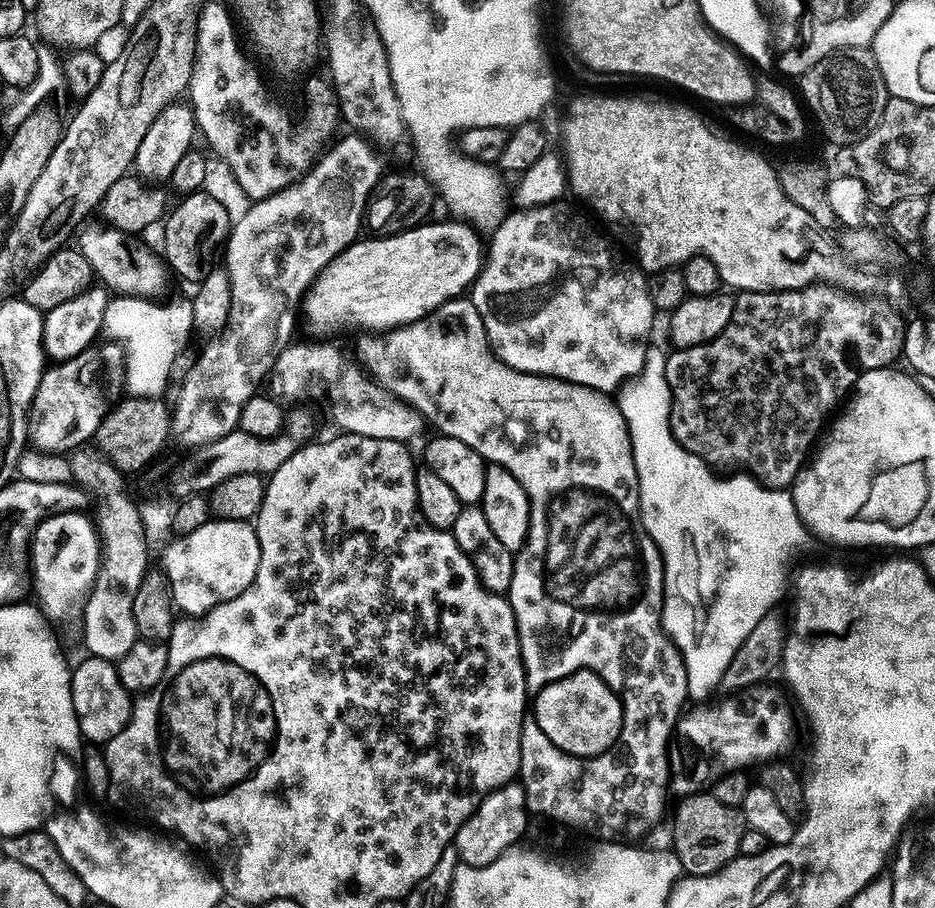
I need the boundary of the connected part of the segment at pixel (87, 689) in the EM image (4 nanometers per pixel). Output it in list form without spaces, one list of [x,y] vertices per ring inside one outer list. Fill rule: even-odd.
[[[89,655],[88,660],[84,660],[80,665],[75,665],[72,674],[72,701],[76,717],[80,723],[80,735],[85,741],[93,740],[93,745],[103,746],[109,740],[113,740],[116,735],[127,726],[132,718],[133,697],[121,680],[117,665],[110,660],[103,660],[100,656]]]

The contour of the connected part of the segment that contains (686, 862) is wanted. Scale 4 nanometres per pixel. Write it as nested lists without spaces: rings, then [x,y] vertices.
[[[700,790],[696,793],[698,793],[697,796],[686,797],[676,808],[676,821],[672,824],[673,845],[671,844],[671,847],[679,858],[681,869],[685,873],[693,876],[705,876],[715,871],[717,866],[723,866],[729,860],[734,860],[740,855],[740,843],[746,825],[737,809],[718,802],[718,798],[714,798],[707,791]]]

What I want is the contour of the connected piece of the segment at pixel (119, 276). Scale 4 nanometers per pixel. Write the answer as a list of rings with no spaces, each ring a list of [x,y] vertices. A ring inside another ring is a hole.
[[[104,230],[108,232],[90,232],[78,243],[78,251],[87,258],[97,272],[103,287],[113,293],[141,298],[156,298],[168,280],[169,269],[159,255],[144,248],[143,239],[126,232]]]

